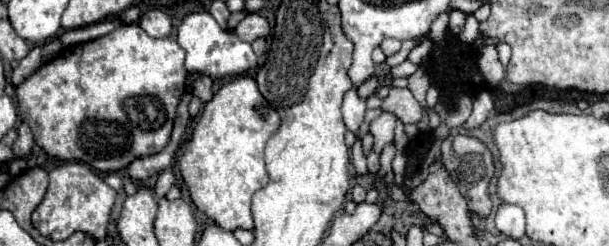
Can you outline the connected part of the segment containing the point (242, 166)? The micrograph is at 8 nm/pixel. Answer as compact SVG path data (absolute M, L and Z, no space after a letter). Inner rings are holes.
M249 76L223 84L203 106L191 142L179 160L179 170L193 204L223 230L253 230L251 196L269 182L263 150L267 140L277 132L279 122L279 114L261 96L255 80Z

